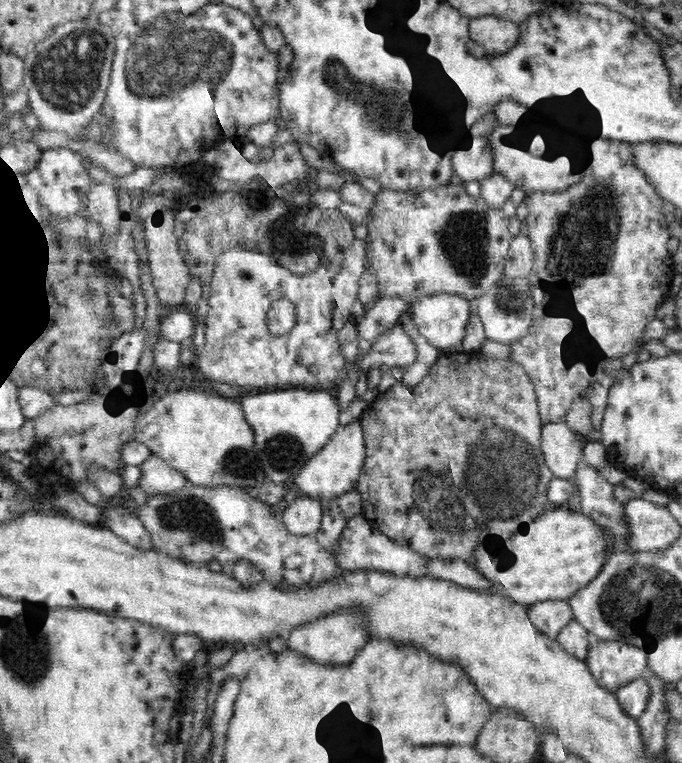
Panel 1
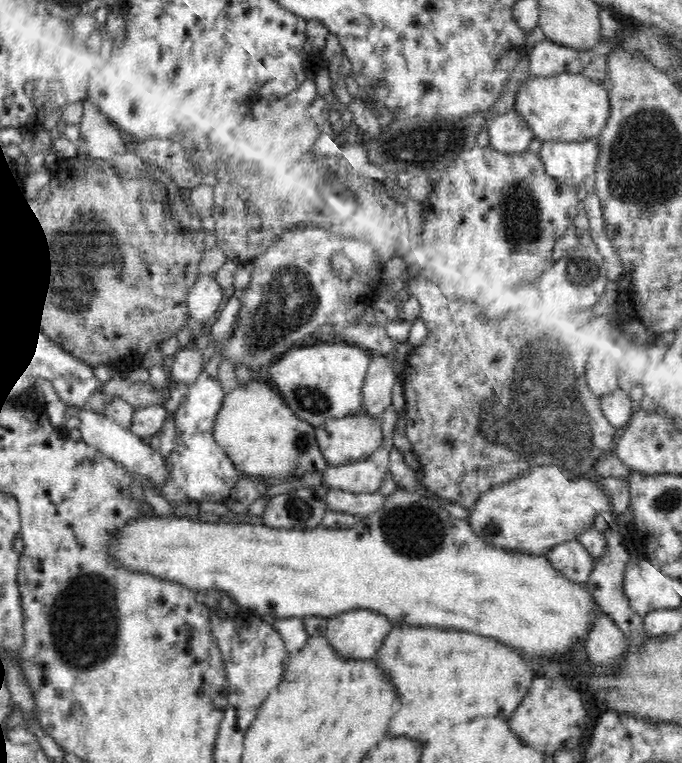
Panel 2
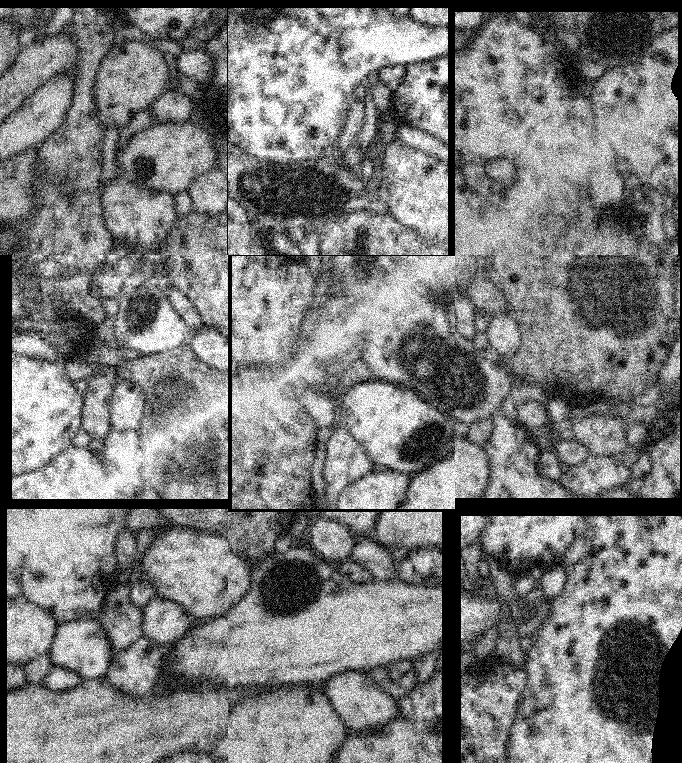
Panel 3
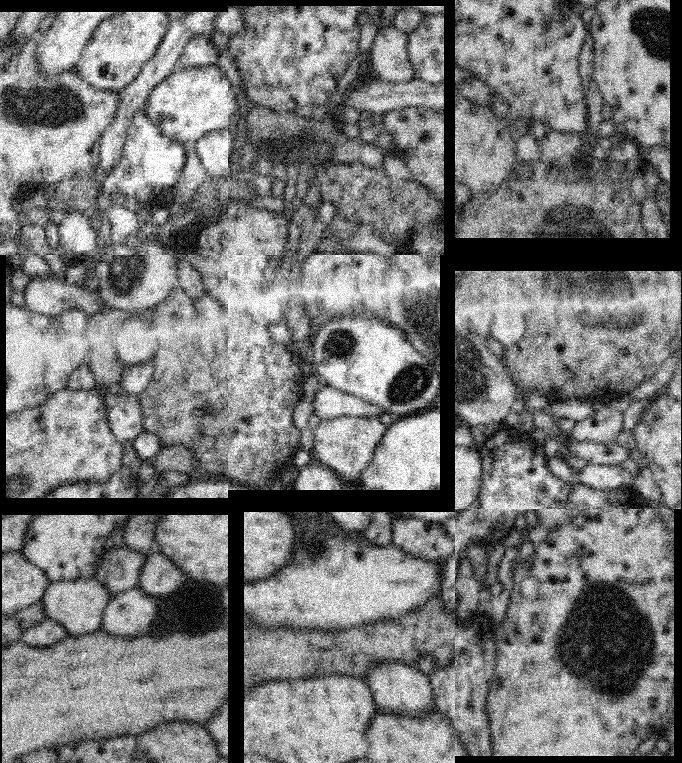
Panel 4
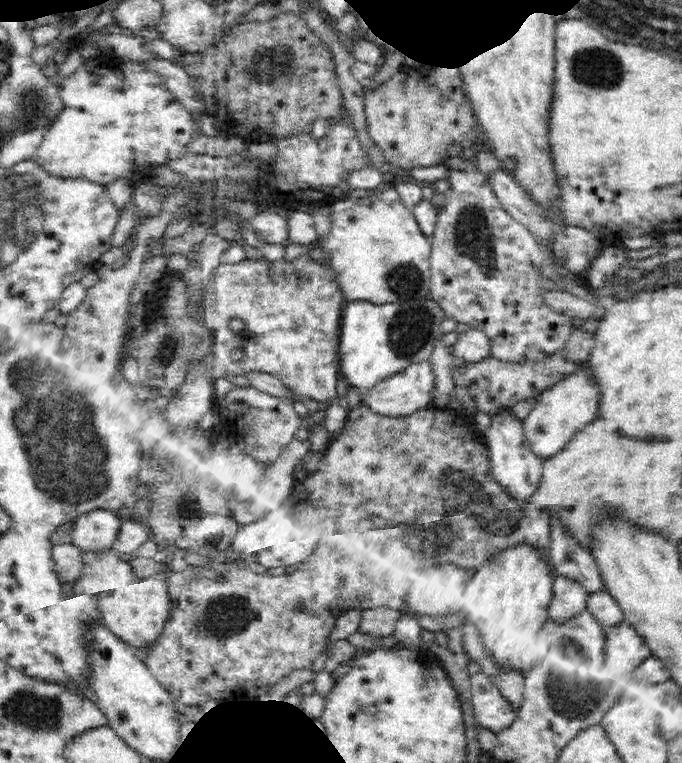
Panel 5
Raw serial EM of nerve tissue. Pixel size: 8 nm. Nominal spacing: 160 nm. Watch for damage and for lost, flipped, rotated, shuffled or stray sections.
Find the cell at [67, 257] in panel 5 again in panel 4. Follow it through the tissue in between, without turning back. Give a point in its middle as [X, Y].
[518, 35]

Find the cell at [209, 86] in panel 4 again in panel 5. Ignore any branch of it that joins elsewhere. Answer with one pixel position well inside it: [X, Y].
[133, 598]

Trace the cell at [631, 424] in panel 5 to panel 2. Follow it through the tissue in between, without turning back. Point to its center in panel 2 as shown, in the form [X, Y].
[305, 740]

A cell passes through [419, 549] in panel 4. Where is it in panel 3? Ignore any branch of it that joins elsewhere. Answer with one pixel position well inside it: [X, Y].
[369, 554]

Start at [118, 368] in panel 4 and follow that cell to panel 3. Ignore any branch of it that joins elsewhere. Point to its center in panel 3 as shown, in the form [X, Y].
[96, 422]

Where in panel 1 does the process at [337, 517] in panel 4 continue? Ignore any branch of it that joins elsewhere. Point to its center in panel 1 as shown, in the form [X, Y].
[303, 516]

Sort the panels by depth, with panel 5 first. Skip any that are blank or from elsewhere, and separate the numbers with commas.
5, 1, 2, 3, 4

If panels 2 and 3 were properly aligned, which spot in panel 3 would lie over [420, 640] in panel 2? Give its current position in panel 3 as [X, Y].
[284, 702]

